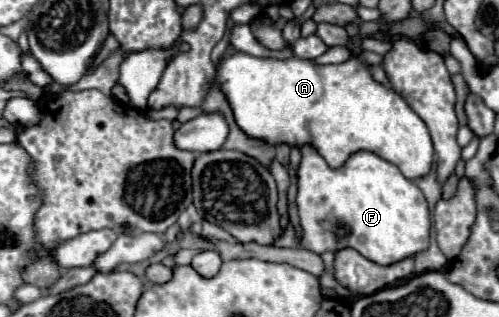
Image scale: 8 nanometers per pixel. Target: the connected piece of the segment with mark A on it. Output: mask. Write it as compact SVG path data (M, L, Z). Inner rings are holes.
M234 53L222 59L216 67L216 81L222 85L230 107L234 109L240 129L268 143L304 145L310 143L326 159L330 167L340 167L356 151L372 151L378 157L396 165L410 181L426 177L434 163L434 147L426 123L410 109L410 105L390 87L376 83L364 61L348 59L340 65L316 65L306 59L260 59L248 53Z

